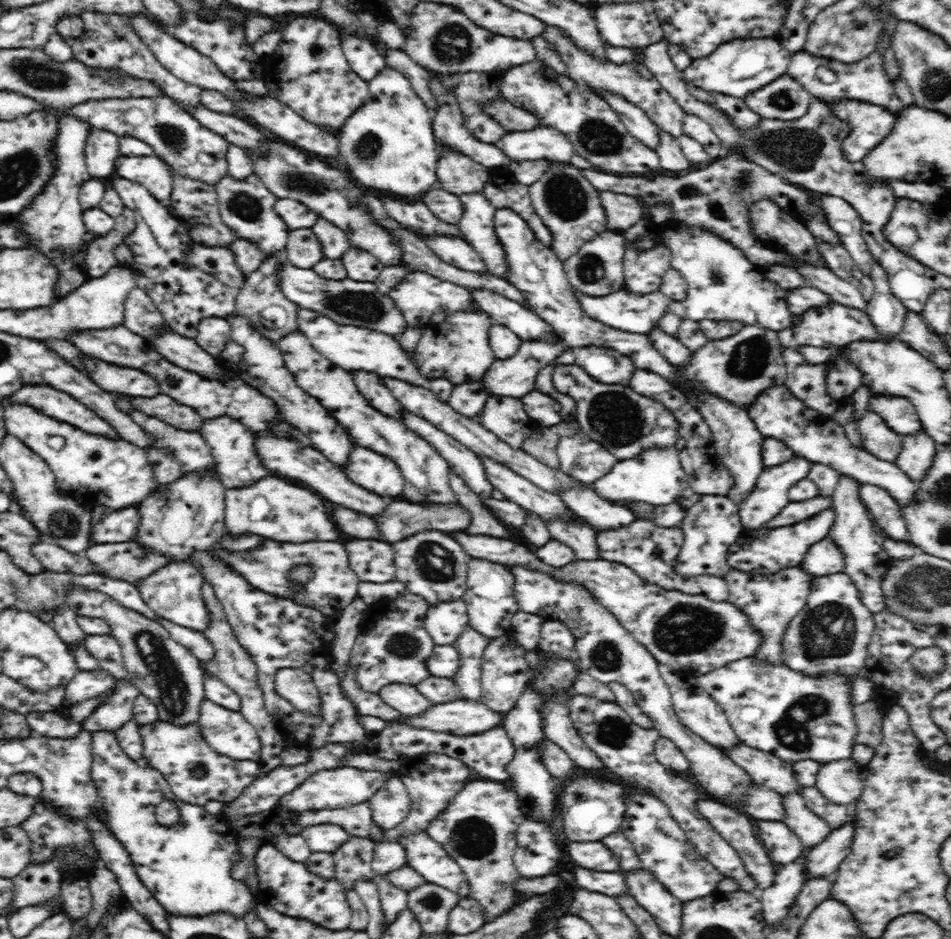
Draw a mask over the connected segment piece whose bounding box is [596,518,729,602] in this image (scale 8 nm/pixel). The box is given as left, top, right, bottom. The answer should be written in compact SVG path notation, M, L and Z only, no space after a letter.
M646 518L631 522L627 527L596 532L596 543L598 543L598 549L600 549L600 558L625 564L650 584L657 584L666 590L679 590L692 596L702 594L714 602L727 600L729 590L724 577L702 574L702 576L684 578L674 570L673 564L683 542L684 531L680 526L662 528Z

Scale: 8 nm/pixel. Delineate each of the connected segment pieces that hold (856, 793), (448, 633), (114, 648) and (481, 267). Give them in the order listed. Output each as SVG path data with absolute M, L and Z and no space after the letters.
M852 758L836 760L821 765L815 787L832 804L855 803L863 794L869 773L869 765L861 765Z
M463 599L439 602L426 611L424 628L436 645L452 645L464 632L469 616Z
M87 635L83 639L87 651L98 661L99 666L116 679L125 675L121 646L111 635Z
M430 235L428 236L428 240L424 240L427 244L427 247L432 249L432 252L439 256L444 262L450 263L462 270L476 272L476 273L486 273L486 275L494 275L489 274L484 261L478 256L478 253L470 246L464 239L456 236L446 236L446 235Z

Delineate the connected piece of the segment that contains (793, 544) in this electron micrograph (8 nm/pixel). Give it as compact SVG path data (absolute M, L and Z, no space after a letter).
M833 507L820 511L811 519L780 526L780 528L744 529L742 534L729 546L727 563L731 568L752 574L772 574L786 568L799 566L808 549L816 542L829 536L829 530L835 521Z

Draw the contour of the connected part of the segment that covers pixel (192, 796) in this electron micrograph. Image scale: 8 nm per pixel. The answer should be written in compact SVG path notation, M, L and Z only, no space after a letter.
M156 720L140 725L143 740L143 758L153 769L160 771L171 791L179 800L204 806L208 800L229 803L259 776L259 766L252 759L234 760L218 754L204 739L199 725L194 722L176 726Z

